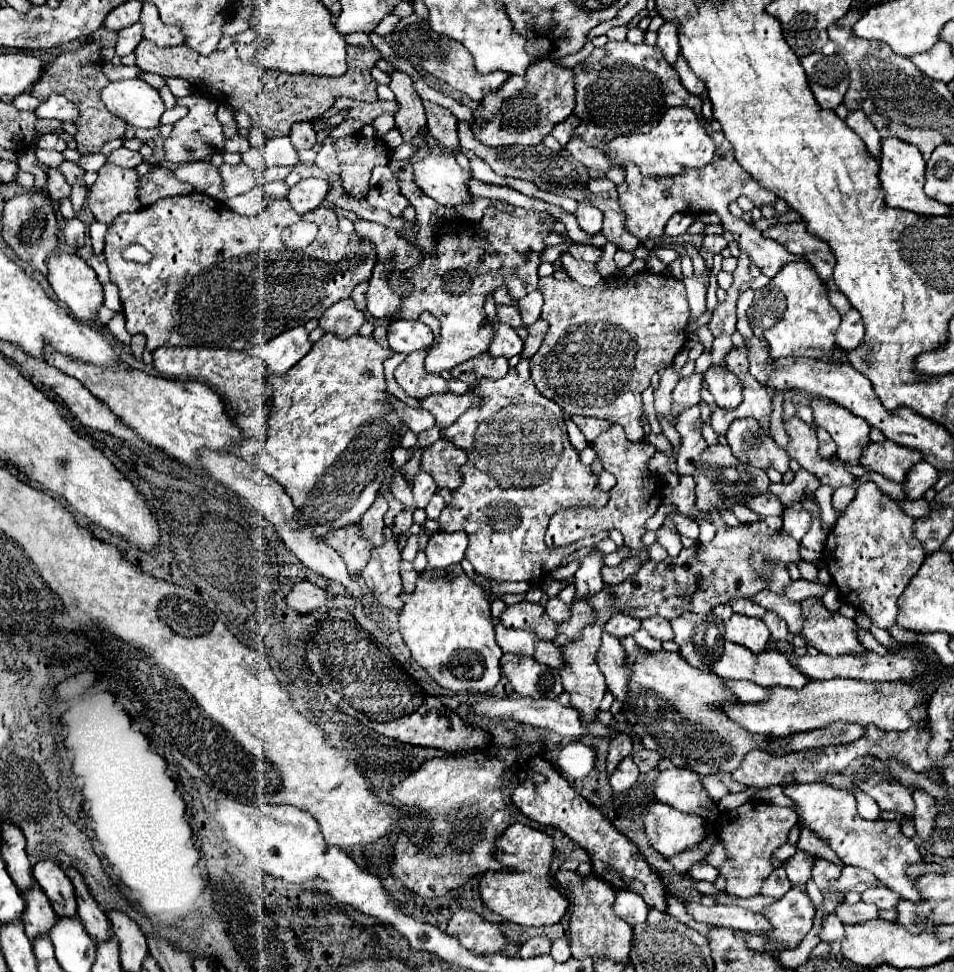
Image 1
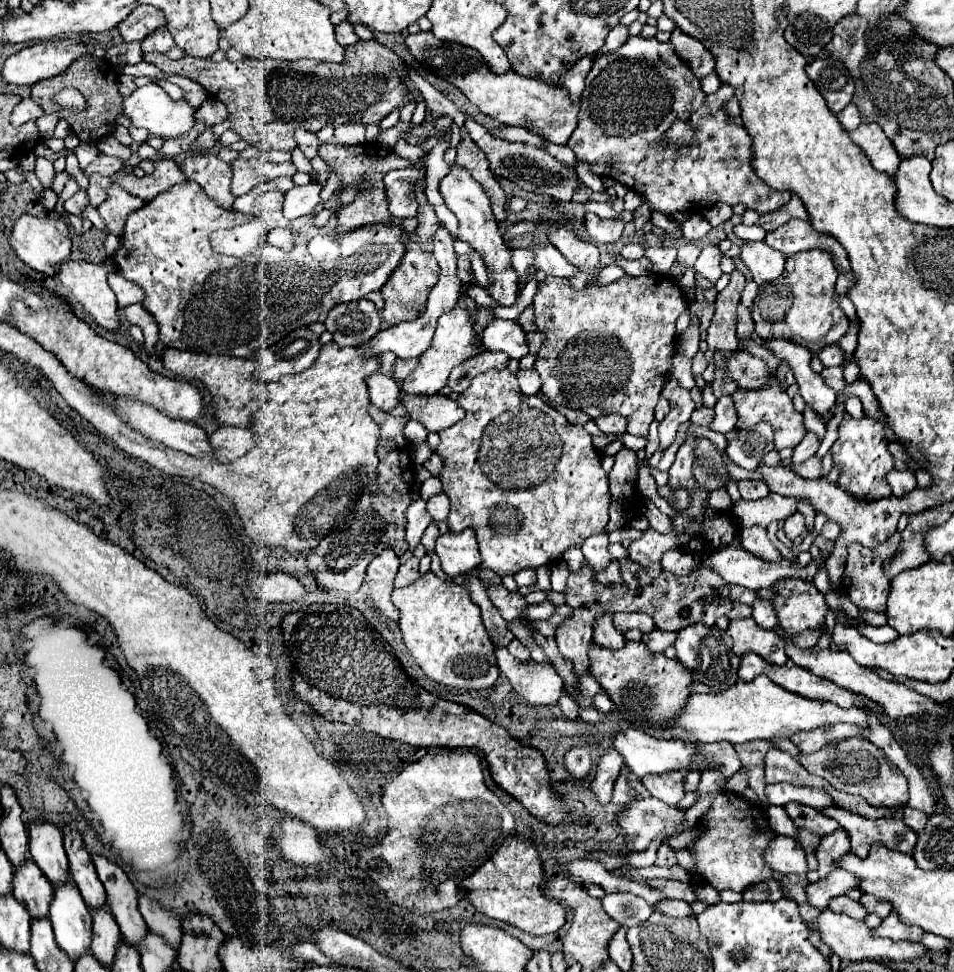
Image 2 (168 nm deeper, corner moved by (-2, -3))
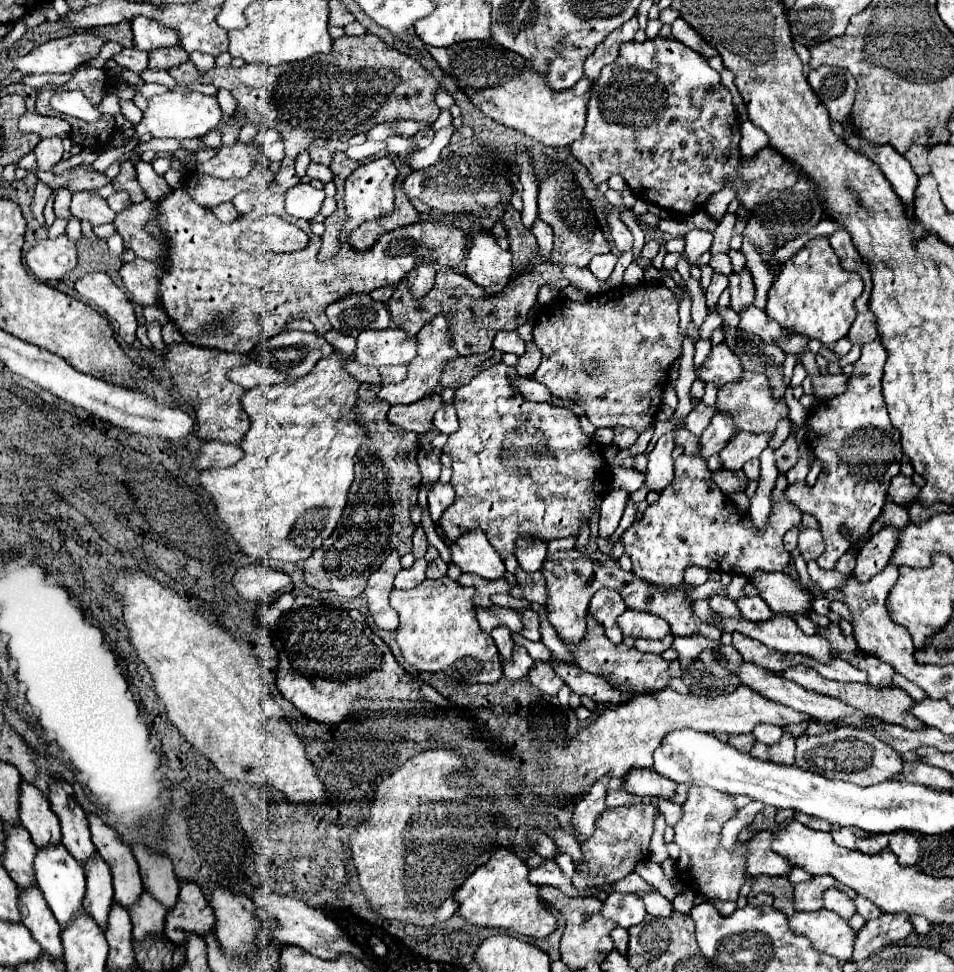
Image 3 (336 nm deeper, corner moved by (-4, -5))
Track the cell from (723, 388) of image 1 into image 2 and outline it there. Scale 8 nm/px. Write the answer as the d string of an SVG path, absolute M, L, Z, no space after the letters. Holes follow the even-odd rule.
M730 396L718 398L718 404L714 406L714 410L716 410L716 416L710 424L712 430L726 434L736 428L736 410L734 410L734 400Z

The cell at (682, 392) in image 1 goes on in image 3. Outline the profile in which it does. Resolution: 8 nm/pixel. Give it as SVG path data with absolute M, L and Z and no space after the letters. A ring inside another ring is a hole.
M664 434L658 438L654 450L648 456L648 466L644 470L644 486L650 492L662 492L672 480L672 450L674 450L674 436Z

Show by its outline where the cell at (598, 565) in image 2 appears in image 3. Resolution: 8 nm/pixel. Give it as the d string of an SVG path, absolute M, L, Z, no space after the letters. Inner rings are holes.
M614 488L614 490L606 490L602 506L600 506L600 536L602 538L610 538L612 532L618 528L618 522L624 514L626 502L628 502L630 492L622 490L622 488Z

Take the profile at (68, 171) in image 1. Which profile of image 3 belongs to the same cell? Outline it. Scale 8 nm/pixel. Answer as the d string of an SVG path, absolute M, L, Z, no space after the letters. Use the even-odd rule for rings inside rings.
M116 192L114 196L110 196L108 198L108 204L110 204L110 208L114 210L114 212L122 212L122 210L126 210L126 208L130 208L130 196L126 194L126 192Z

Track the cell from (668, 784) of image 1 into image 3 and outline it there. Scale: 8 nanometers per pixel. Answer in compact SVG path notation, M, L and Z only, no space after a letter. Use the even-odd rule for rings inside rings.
M632 768L624 778L624 790L636 796L672 798L676 792L676 784L672 780L666 780L652 768Z

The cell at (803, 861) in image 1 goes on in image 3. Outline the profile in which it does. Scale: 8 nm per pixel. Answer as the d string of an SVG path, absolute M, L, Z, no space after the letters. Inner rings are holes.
M758 832L746 844L746 872L752 876L770 874L770 876L786 876L790 872L790 864L782 860L770 848L770 832Z

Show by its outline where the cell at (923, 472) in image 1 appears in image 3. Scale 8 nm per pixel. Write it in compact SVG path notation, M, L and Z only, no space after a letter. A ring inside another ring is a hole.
M902 474L894 476L894 480L890 482L890 488L888 488L890 500L894 500L900 506L912 504L918 498L918 494L920 494L920 488L912 482L912 478L902 476Z

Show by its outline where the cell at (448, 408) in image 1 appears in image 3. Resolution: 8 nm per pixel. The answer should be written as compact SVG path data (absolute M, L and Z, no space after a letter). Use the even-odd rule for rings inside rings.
M428 394L414 404L392 406L388 412L388 420L390 420L390 424L394 424L402 430L412 430L416 434L424 434L432 428L434 412L442 406L444 406L444 402L438 394Z

